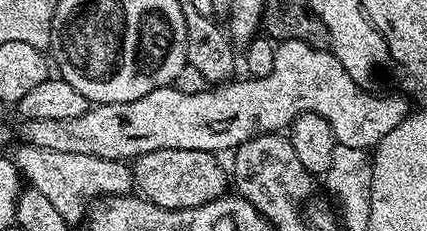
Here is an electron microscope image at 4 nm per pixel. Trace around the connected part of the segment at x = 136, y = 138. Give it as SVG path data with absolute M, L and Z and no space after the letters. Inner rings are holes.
M299 40L283 42L276 47L275 64L271 64L271 72L267 72L267 76L245 76L242 82L237 81L230 80L194 94L179 92L172 85L164 86L155 92L147 92L147 96L139 96L139 100L90 105L89 110L83 112L83 116L75 116L75 120L28 120L21 130L20 141L31 146L48 148L51 152L76 152L79 156L99 156L116 162L132 160L147 152L159 152L159 148L233 152L245 141L252 139L258 131L281 132L292 126L301 114L318 114L323 116L323 120L327 120L327 124L331 124L331 132L335 132L340 145L368 151L376 148L379 140L387 136L387 132L399 128L399 124L411 113L408 97L397 92L385 92L381 94L383 104L377 104L375 92L355 84L355 80L347 76L343 64L339 64L332 50L308 46Z

